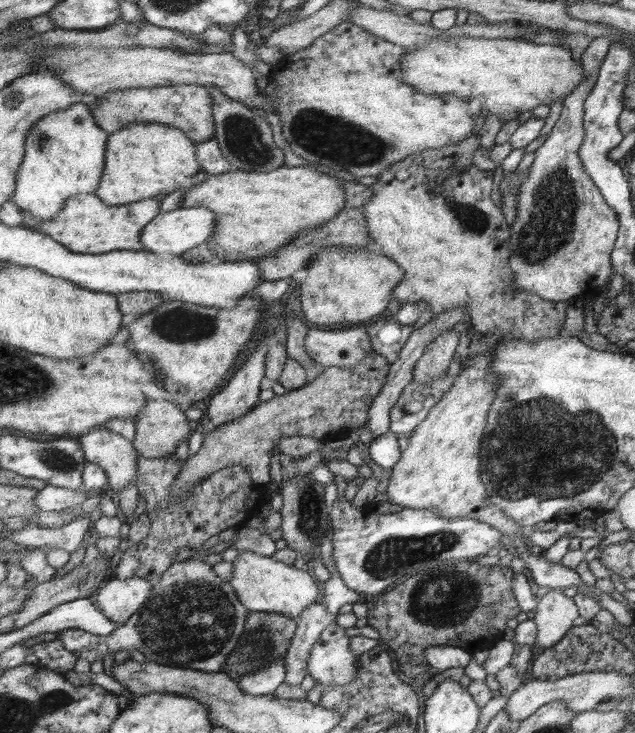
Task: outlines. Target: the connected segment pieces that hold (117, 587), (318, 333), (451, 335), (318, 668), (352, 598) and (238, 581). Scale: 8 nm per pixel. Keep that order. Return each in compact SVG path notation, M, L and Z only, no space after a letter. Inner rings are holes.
M108 577L96 594L96 604L108 619L124 625L147 602L152 583L147 578L120 580Z
M354 324L343 329L310 329L304 341L306 354L325 368L352 367L372 348L366 327Z
M453 328L448 329L430 342L420 360L416 362L412 381L424 383L448 372L452 360L456 360L461 334Z
M336 622L328 625L313 647L308 671L325 686L343 686L355 678L359 656L349 648L350 639Z
M330 557L326 568L331 572L331 576L328 581L322 584L324 586L322 603L328 612L338 615L340 614L340 608L344 604L368 601L366 596L359 594L359 592L354 592L354 590L346 586L336 567L334 567L334 557Z
M240 550L238 557L232 561L232 577L228 580L239 600L251 612L280 613L297 619L308 605L318 600L318 586L310 573L298 569L292 564L280 562L254 551Z

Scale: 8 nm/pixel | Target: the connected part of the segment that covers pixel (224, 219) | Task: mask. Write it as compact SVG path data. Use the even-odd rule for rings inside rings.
M282 167L276 168L271 172L245 172L244 170L224 172L223 174L212 174L208 175L205 180L202 180L196 186L192 186L187 192L182 193L181 204L182 207L200 207L210 210L215 215L215 233L211 235L211 240L208 240L207 245L212 252L214 252L217 258L224 262L244 262L244 261L254 261L260 259L260 257L266 257L276 253L276 250L284 245L288 245L292 238L295 238L300 232L304 230L309 230L310 228L317 228L317 226L322 226L324 222L330 222L332 218L336 217L336 214L340 213L340 210L344 209L346 205L346 194L341 190L342 179L336 179L328 174L318 172L314 167Z

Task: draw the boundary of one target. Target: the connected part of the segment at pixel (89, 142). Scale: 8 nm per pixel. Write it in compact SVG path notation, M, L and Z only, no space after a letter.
M82 101L42 117L28 131L26 156L19 167L11 201L35 220L53 218L76 194L95 194L106 162L107 131L100 128Z

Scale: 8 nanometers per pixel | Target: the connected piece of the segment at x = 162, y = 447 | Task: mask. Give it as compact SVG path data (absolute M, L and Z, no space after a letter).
M148 397L148 404L134 417L135 444L140 457L168 457L190 434L184 412L164 399Z

